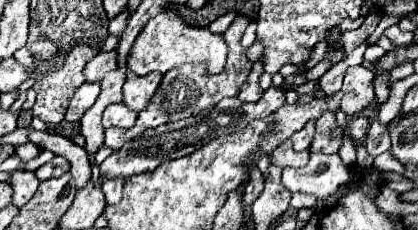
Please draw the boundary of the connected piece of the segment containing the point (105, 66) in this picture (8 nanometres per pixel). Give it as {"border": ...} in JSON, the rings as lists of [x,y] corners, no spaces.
{"border":[[[101,52],[95,58],[91,58],[91,62],[85,66],[83,74],[87,82],[101,82],[103,76],[113,70],[113,66],[117,66],[117,52]]]}

